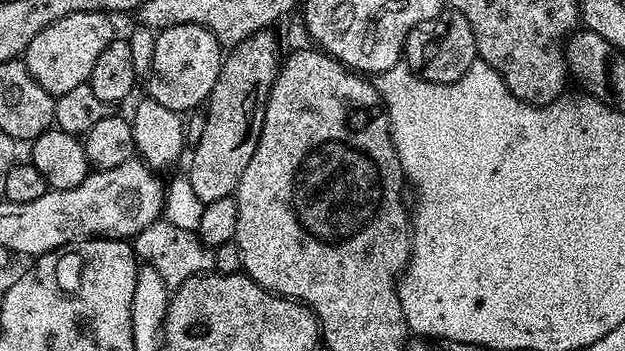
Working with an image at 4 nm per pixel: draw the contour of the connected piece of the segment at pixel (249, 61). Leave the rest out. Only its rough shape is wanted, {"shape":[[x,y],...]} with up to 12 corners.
{"shape":[[259,30],[231,47],[186,171],[205,204],[235,195],[282,61]]}

